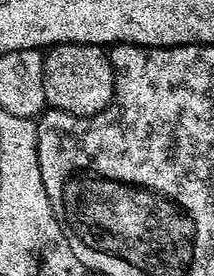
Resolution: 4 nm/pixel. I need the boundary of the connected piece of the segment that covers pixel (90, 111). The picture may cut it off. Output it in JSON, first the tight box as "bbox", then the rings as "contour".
{"bbox":[43,44,113,116],"contour":[[[54,44],[44,53],[43,94],[50,109],[66,116],[94,116],[113,101],[113,67],[109,53],[100,44]]]}

